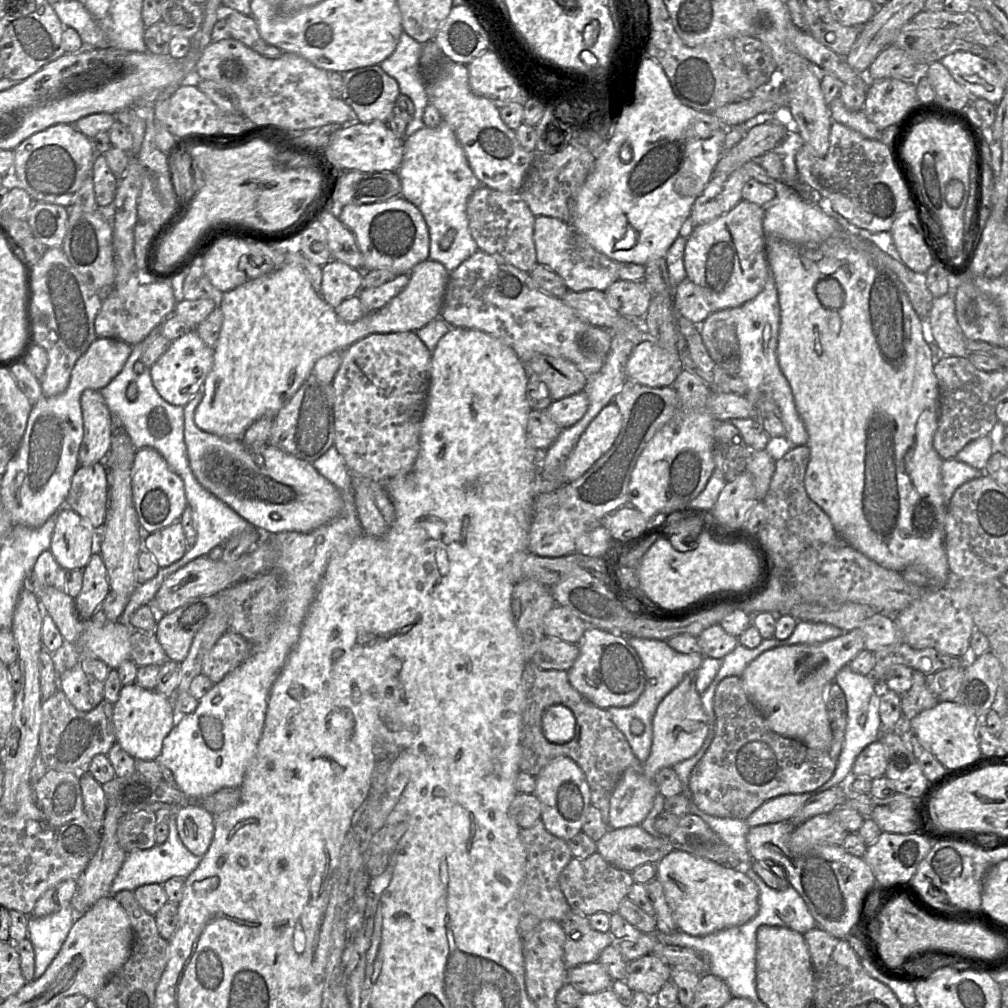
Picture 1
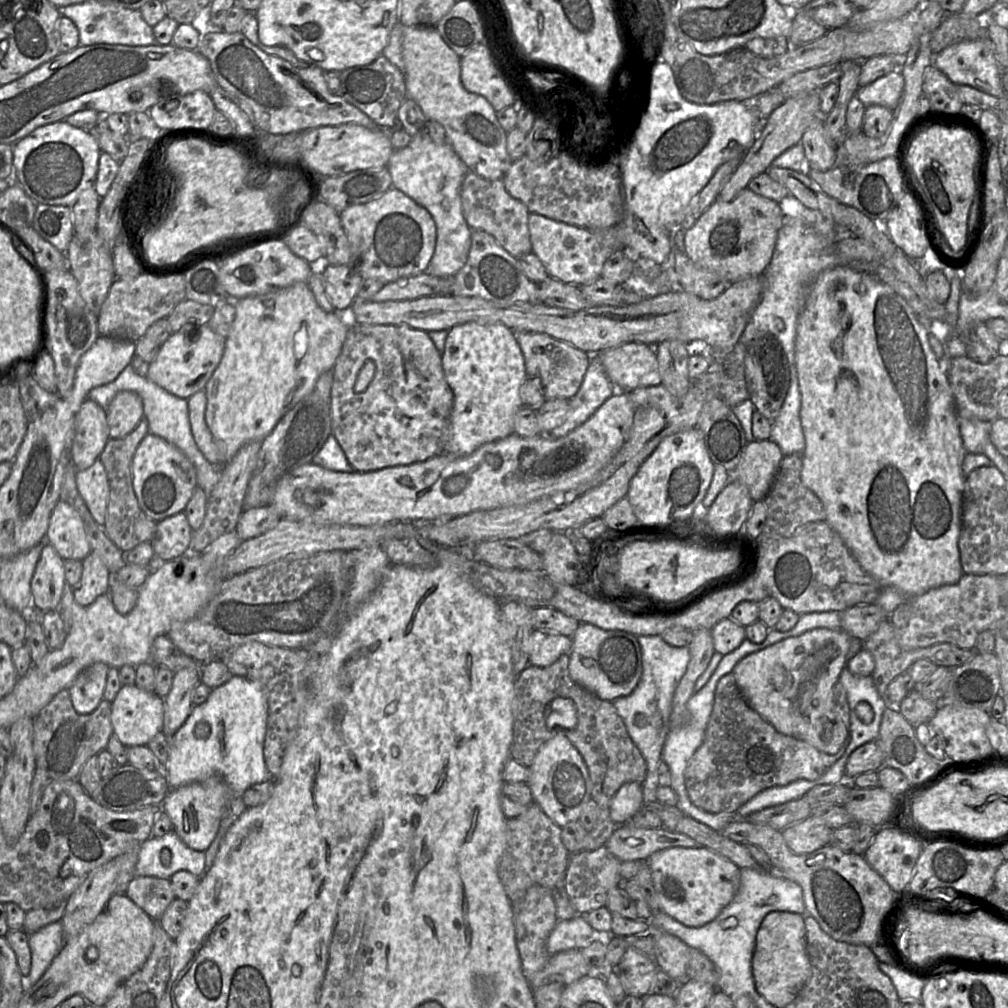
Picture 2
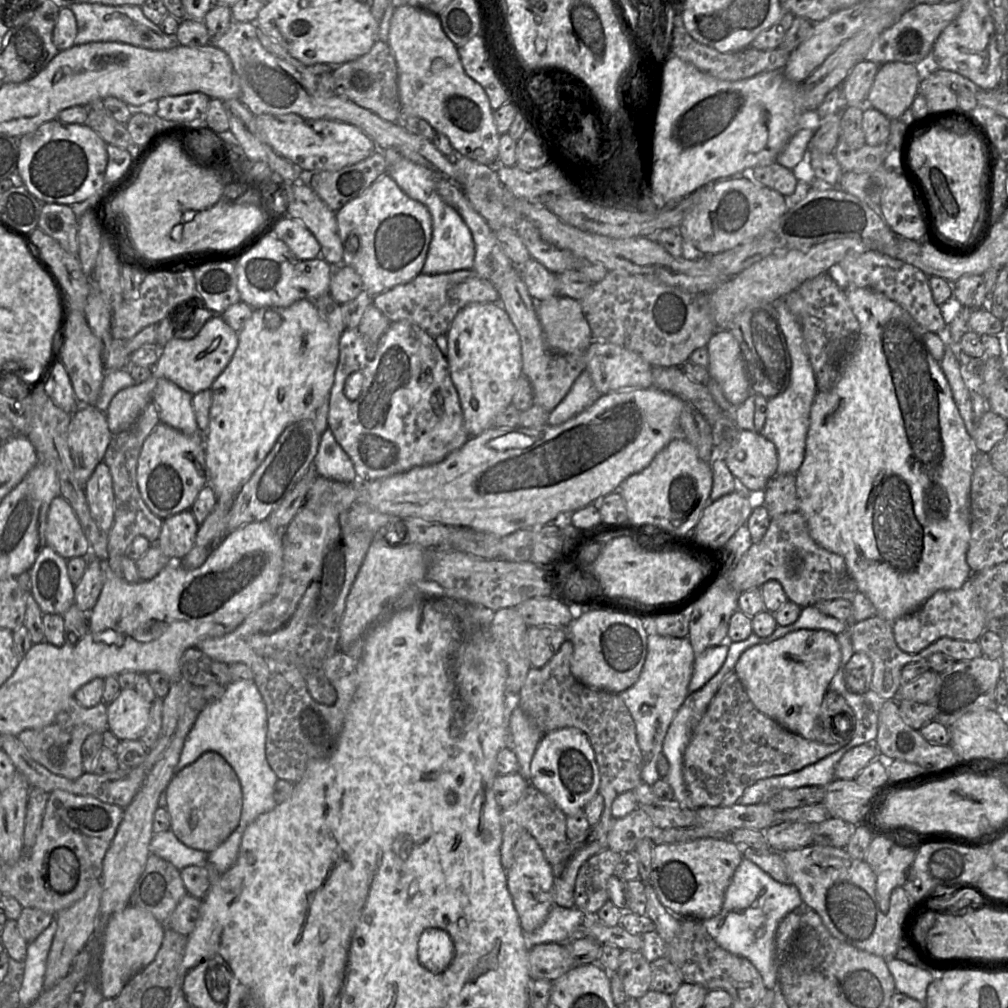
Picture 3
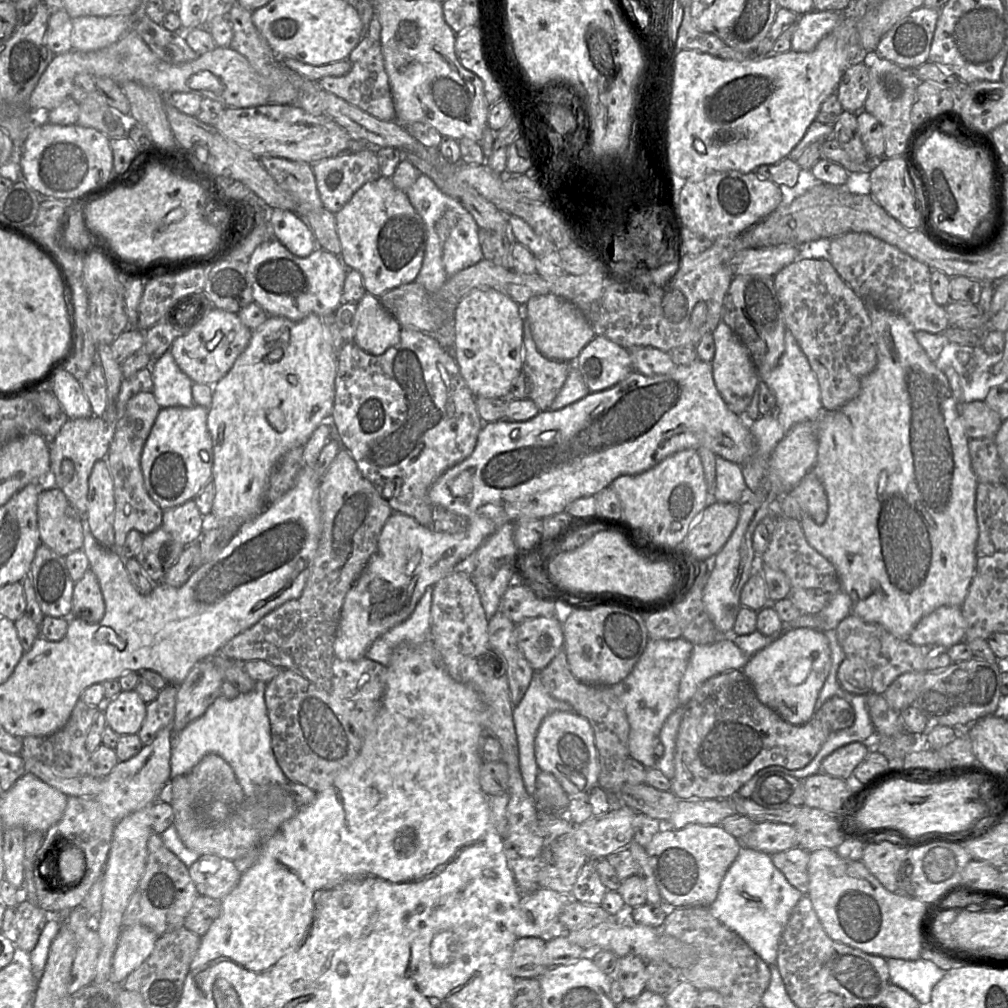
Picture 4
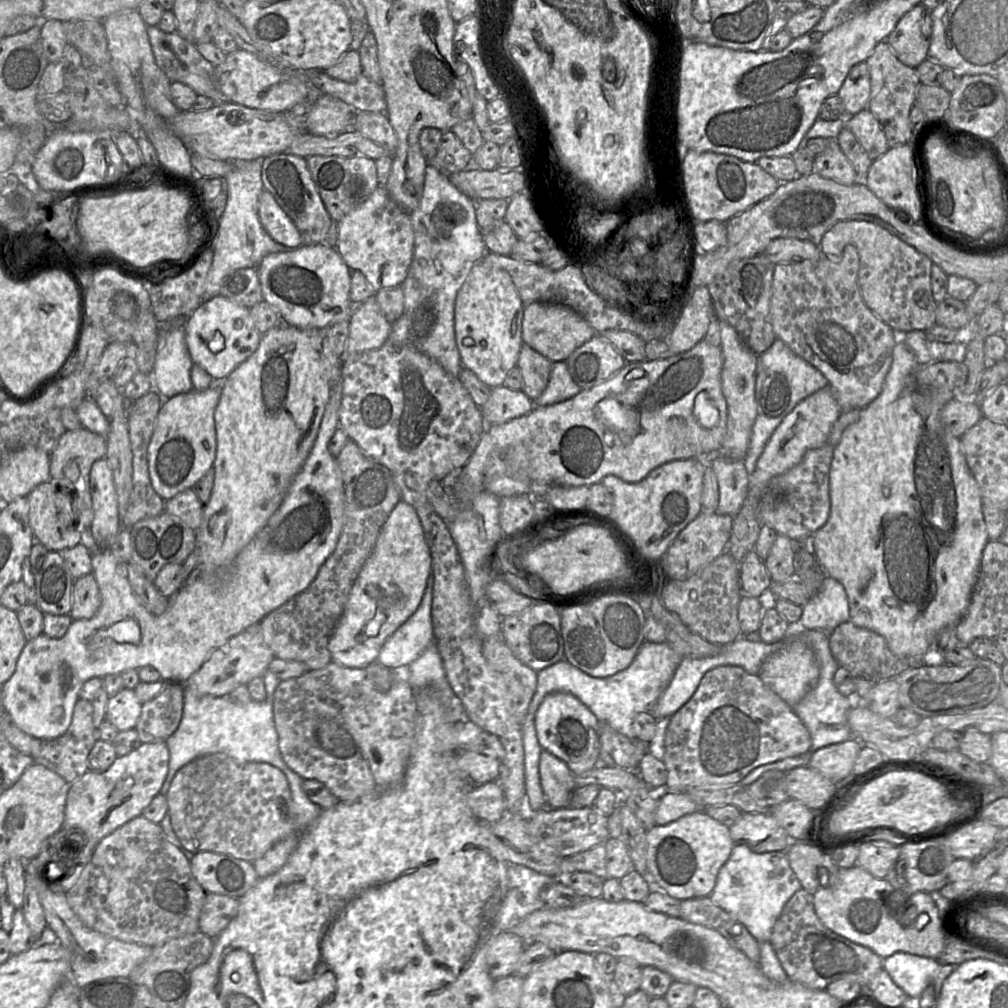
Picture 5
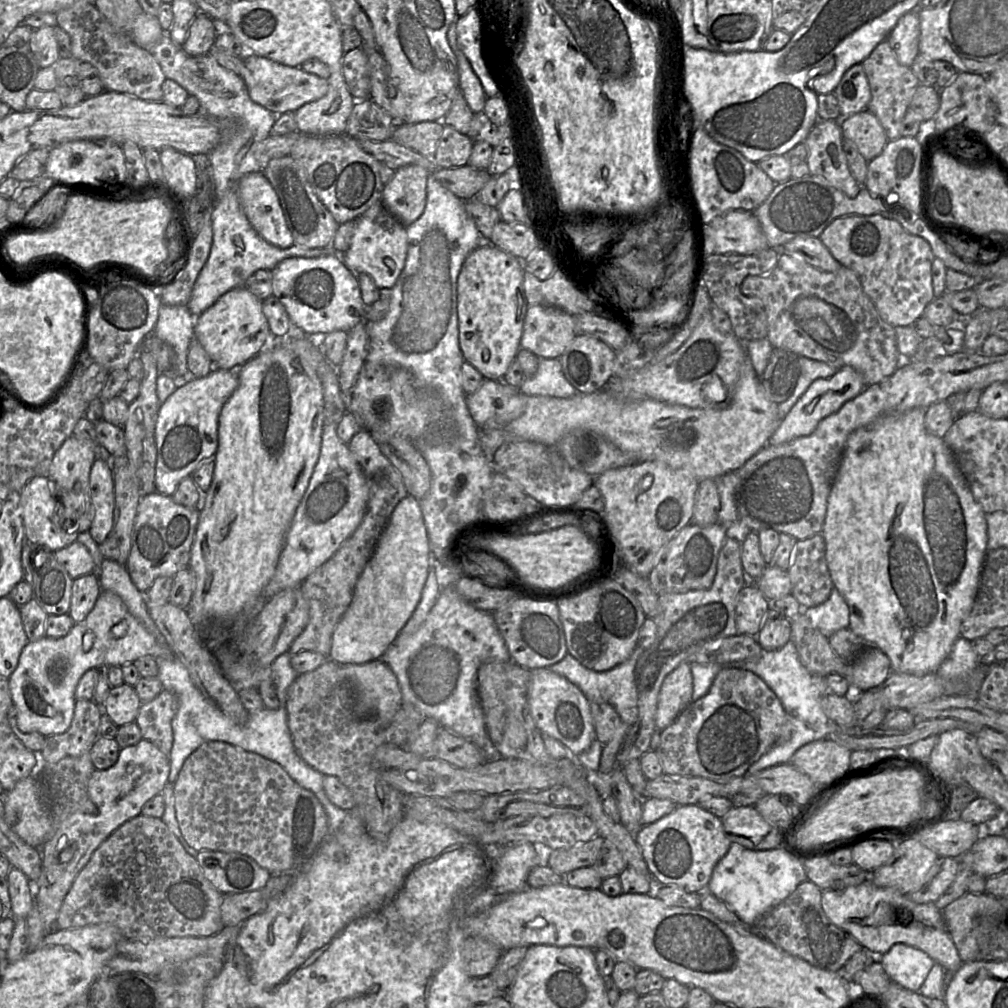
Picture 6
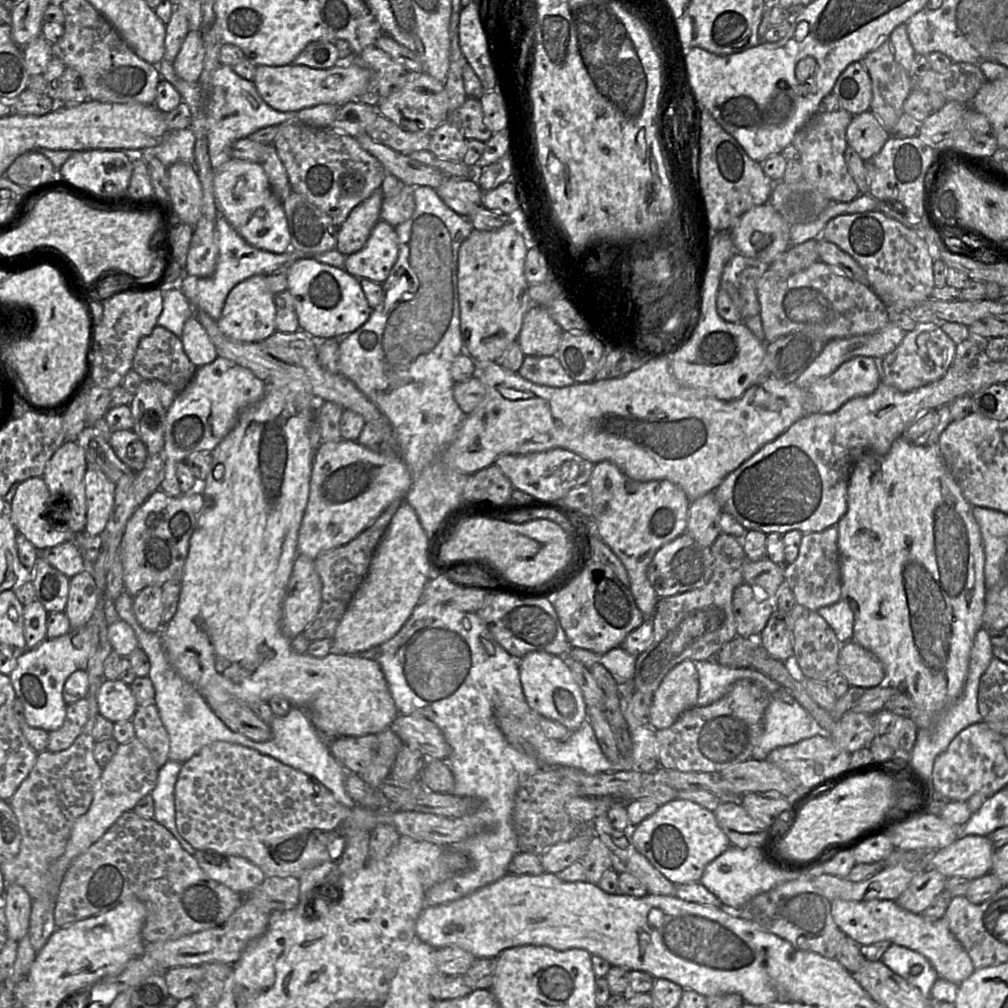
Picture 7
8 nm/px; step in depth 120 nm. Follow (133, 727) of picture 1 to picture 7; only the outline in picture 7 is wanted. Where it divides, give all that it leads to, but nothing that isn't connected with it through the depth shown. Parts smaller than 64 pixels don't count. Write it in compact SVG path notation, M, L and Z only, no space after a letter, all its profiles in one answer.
M105 679L96 700L99 714L112 723L130 721L138 708L131 687L120 679Z

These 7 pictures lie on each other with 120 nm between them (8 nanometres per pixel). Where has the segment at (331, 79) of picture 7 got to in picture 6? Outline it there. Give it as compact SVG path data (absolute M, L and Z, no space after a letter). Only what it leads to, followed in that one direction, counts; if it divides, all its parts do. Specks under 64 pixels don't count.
M257 54L244 59L241 77L251 99L275 114L295 112L304 104L322 98L328 91L328 79L305 72L301 67L290 67Z

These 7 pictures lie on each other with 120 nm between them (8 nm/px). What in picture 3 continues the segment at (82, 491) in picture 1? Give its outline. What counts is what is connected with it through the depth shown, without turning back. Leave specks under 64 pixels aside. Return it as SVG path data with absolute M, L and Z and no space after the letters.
M102 461L84 485L84 493L92 517L106 534L114 520L114 492L109 467Z

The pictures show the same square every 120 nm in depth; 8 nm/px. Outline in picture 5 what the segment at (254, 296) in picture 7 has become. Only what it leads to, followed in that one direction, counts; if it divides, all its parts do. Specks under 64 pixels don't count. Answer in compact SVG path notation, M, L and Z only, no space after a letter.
M223 296L205 299L184 322L185 342L194 364L202 367L214 381L224 379L258 348L262 334L256 329L249 308Z

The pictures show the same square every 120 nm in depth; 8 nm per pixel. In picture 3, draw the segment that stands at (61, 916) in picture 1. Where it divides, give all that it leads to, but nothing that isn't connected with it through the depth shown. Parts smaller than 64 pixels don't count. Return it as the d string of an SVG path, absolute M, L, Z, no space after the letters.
M55 916L48 927L27 945L24 974L19 989L20 1007L31 1005L43 991L47 957L56 930Z

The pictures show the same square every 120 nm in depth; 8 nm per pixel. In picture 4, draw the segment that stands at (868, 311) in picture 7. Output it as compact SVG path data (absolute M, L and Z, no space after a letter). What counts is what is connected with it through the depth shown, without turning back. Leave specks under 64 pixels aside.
M798 258L776 273L773 283L784 315L785 328L795 337L818 380L823 410L833 411L842 407L858 394L862 379L877 364L876 340L867 304L824 259Z

